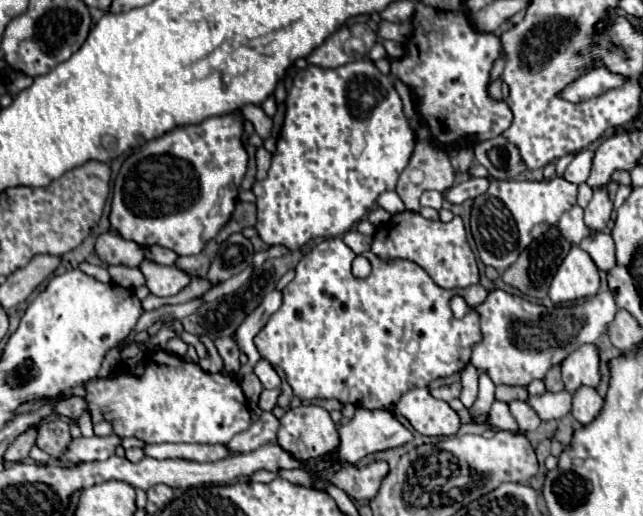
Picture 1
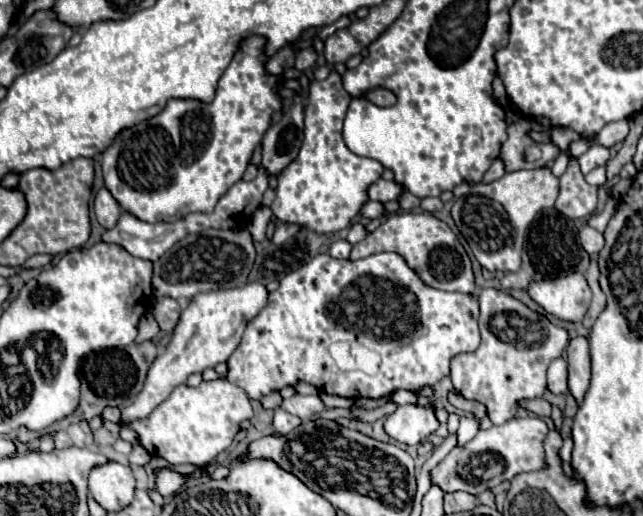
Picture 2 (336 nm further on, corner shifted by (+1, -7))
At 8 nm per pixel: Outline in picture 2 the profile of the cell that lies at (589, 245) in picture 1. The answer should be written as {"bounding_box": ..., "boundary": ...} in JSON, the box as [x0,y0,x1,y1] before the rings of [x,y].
{"bounding_box":[579,224,605,254],"boundary":[[[589,224],[581,228],[579,238],[581,238],[581,246],[583,246],[589,254],[597,254],[597,252],[603,248],[603,244],[605,244],[603,234],[601,234],[601,232],[597,232],[595,228],[591,228]]]}

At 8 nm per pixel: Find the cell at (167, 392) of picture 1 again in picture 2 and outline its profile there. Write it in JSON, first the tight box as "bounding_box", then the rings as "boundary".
{"bounding_box":[125,380,253,466],"boundary":[[[211,380],[201,382],[199,386],[177,386],[167,400],[163,400],[147,418],[133,420],[125,424],[135,430],[141,446],[151,456],[161,456],[171,464],[193,464],[207,466],[215,460],[217,454],[227,450],[239,432],[239,424],[243,420],[253,418],[253,408],[247,394],[227,382],[227,380]]]}

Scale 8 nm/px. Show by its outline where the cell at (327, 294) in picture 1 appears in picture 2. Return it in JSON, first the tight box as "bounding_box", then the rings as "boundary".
{"bounding_box":[227,252,479,400],"boundary":[[[395,252],[371,254],[371,256],[355,260],[355,262],[353,260],[335,260],[329,254],[319,254],[311,262],[297,268],[295,272],[289,272],[281,280],[279,288],[269,294],[269,304],[247,324],[239,348],[227,360],[227,380],[237,384],[239,388],[243,388],[251,400],[261,400],[269,392],[281,390],[285,386],[295,386],[297,382],[309,382],[327,394],[337,394],[337,396],[345,396],[345,398],[383,398],[399,388],[419,392],[423,386],[433,386],[441,378],[449,376],[451,356],[467,352],[467,350],[475,350],[479,346],[477,318],[479,318],[479,302],[475,296],[461,294],[461,292],[443,292],[443,290],[435,290],[435,288],[423,284],[419,280],[419,276],[407,266],[407,262]]]}

